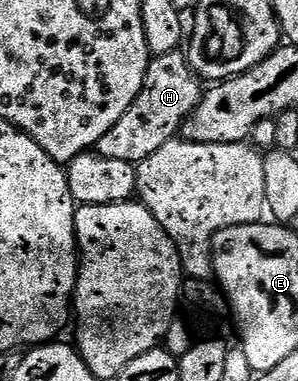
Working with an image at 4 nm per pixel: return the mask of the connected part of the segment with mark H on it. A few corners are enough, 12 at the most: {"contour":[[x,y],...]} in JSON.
{"contour":[[183,50],[149,62],[134,105],[95,154],[137,165],[202,98]]}

